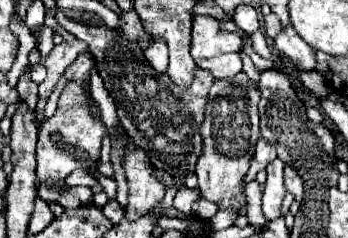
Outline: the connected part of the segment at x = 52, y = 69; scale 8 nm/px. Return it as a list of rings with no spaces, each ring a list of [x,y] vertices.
[[[74,39],[74,41],[64,41],[62,45],[56,45],[56,47],[52,49],[52,53],[48,55],[48,59],[46,59],[46,63],[44,63],[46,69],[48,69],[48,75],[46,75],[46,79],[40,83],[40,97],[38,97],[38,107],[36,107],[38,113],[42,113],[42,109],[44,109],[46,101],[48,101],[48,97],[50,97],[52,89],[56,87],[58,79],[64,75],[64,69],[66,69],[68,65],[72,65],[74,59],[76,59],[82,51],[86,51],[86,43],[82,43],[82,41],[78,41],[78,39]]]

